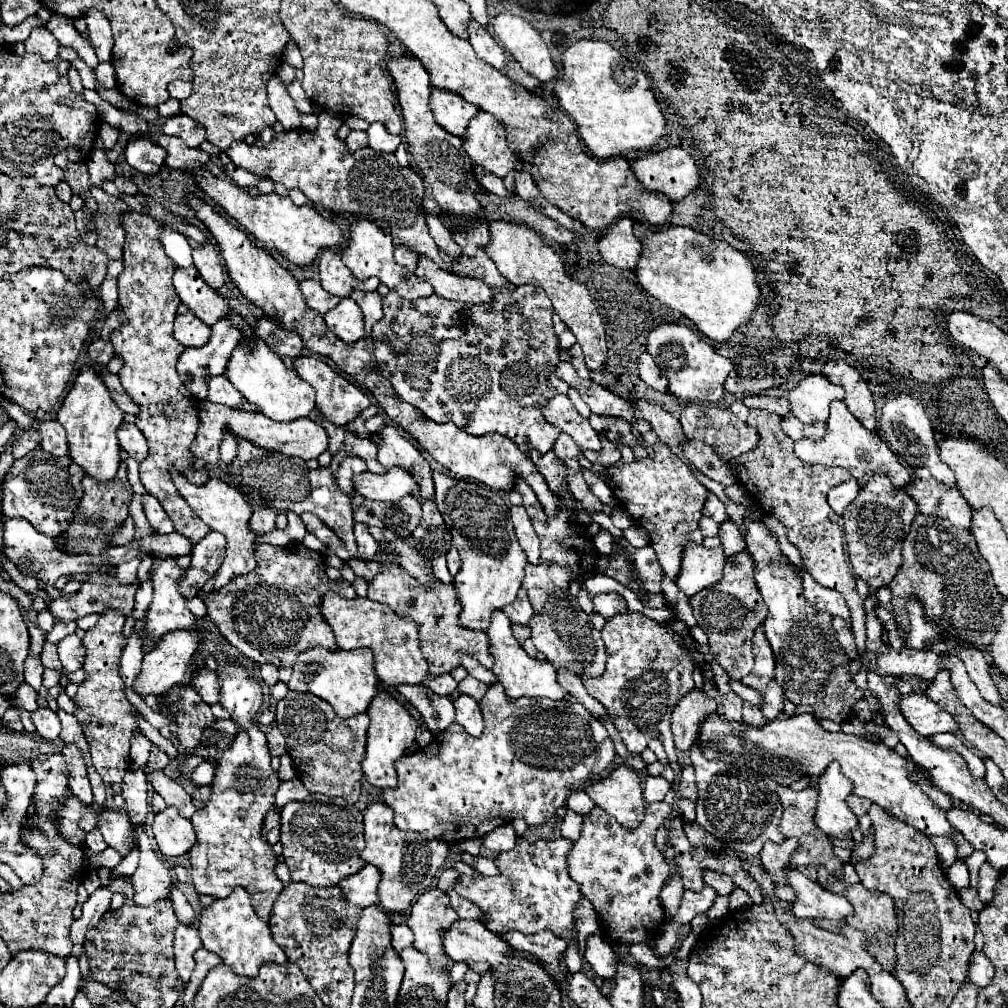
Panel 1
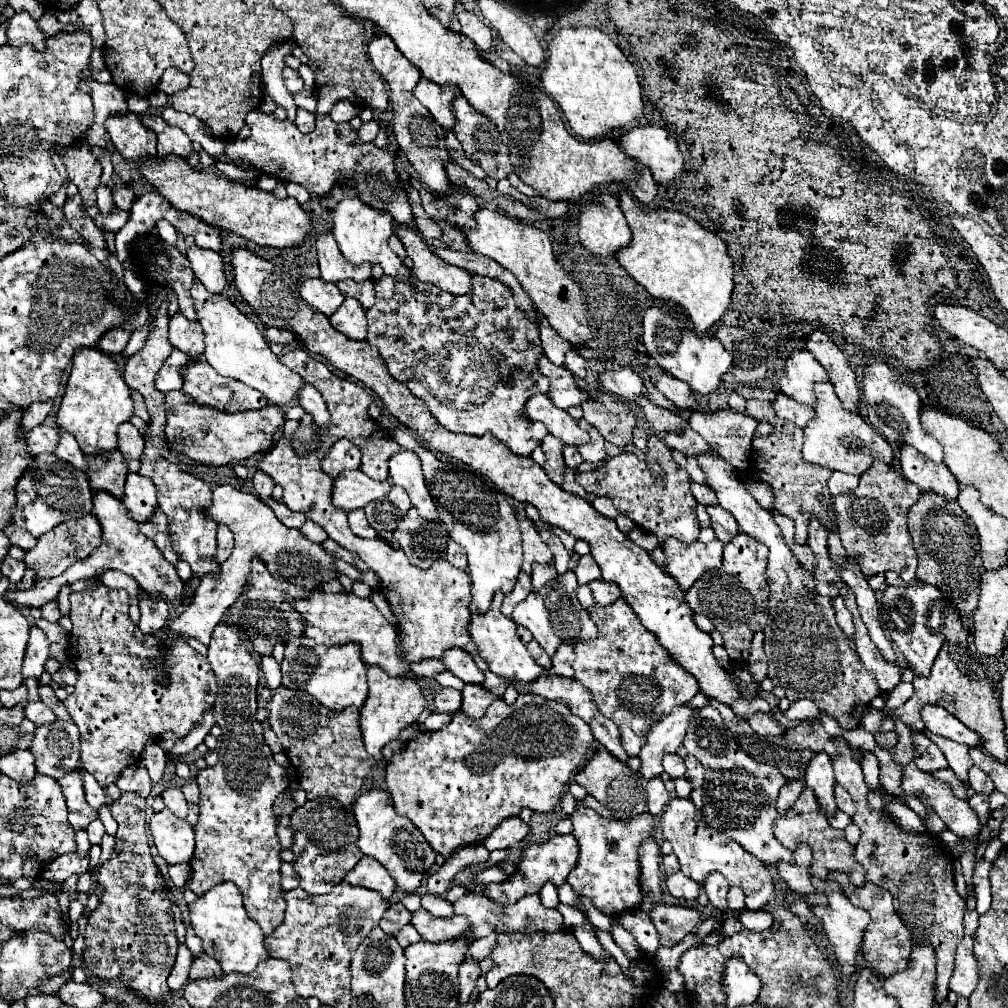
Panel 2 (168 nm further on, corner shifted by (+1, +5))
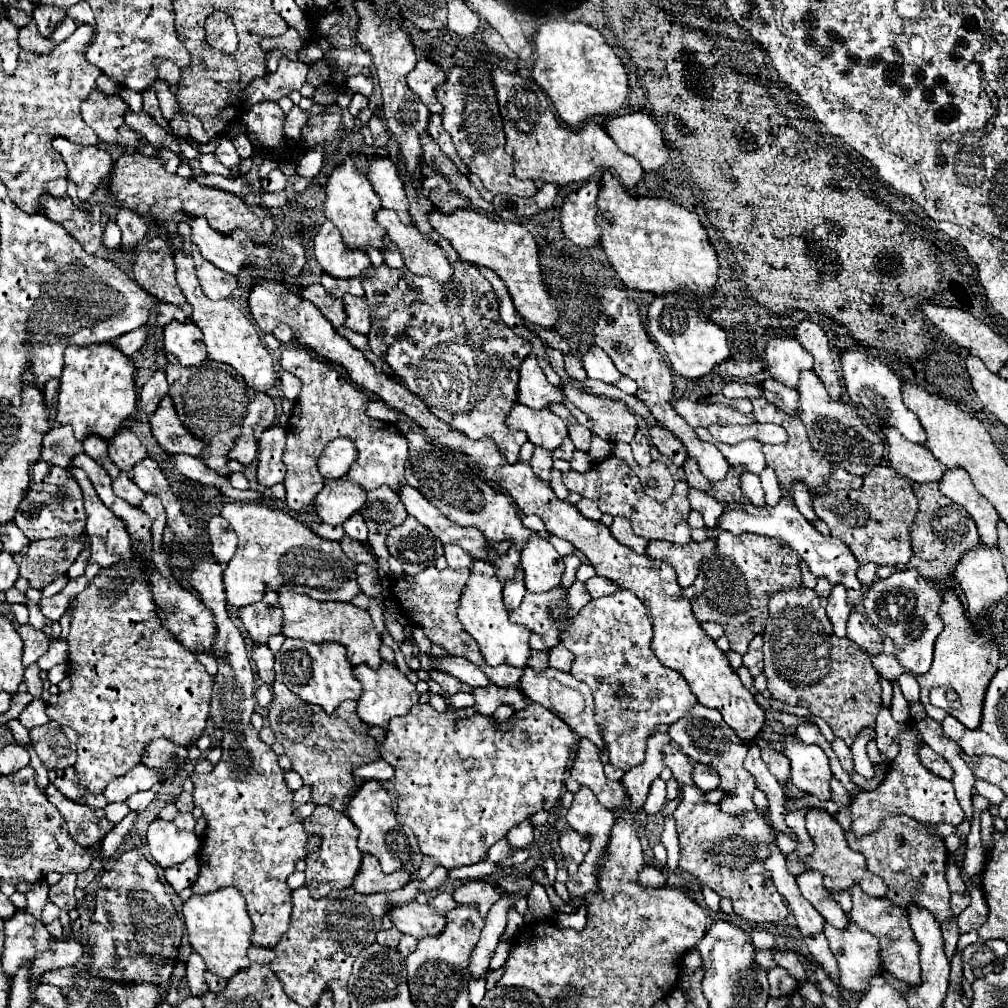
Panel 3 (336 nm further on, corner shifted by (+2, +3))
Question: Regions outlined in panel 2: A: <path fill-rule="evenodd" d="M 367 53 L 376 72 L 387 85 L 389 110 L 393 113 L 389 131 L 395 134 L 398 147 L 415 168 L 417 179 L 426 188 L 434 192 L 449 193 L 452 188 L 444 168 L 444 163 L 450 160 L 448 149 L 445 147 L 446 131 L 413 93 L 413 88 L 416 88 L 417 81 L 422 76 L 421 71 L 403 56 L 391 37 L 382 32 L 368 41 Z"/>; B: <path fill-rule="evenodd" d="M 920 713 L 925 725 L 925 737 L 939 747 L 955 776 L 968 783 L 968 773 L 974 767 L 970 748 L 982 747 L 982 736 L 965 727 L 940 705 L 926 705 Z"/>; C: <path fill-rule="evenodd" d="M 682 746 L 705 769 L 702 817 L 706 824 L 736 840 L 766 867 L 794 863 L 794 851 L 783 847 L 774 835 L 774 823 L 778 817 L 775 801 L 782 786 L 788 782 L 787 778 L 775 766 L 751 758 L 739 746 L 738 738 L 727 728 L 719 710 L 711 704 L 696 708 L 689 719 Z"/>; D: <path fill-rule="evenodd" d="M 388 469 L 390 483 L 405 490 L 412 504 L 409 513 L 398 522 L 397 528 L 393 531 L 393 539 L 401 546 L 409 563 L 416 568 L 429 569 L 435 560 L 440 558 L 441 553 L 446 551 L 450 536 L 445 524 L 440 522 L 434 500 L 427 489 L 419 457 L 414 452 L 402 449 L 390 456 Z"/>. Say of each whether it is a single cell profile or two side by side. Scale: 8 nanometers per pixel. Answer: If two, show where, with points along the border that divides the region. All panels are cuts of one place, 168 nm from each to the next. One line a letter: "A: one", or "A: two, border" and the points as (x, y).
A: one
B: two, border (925, 729), (928, 728), (933, 733), (959, 743), (964, 743), (969, 748)
C: one
D: two, border (412, 507), (424, 519), (439, 521)

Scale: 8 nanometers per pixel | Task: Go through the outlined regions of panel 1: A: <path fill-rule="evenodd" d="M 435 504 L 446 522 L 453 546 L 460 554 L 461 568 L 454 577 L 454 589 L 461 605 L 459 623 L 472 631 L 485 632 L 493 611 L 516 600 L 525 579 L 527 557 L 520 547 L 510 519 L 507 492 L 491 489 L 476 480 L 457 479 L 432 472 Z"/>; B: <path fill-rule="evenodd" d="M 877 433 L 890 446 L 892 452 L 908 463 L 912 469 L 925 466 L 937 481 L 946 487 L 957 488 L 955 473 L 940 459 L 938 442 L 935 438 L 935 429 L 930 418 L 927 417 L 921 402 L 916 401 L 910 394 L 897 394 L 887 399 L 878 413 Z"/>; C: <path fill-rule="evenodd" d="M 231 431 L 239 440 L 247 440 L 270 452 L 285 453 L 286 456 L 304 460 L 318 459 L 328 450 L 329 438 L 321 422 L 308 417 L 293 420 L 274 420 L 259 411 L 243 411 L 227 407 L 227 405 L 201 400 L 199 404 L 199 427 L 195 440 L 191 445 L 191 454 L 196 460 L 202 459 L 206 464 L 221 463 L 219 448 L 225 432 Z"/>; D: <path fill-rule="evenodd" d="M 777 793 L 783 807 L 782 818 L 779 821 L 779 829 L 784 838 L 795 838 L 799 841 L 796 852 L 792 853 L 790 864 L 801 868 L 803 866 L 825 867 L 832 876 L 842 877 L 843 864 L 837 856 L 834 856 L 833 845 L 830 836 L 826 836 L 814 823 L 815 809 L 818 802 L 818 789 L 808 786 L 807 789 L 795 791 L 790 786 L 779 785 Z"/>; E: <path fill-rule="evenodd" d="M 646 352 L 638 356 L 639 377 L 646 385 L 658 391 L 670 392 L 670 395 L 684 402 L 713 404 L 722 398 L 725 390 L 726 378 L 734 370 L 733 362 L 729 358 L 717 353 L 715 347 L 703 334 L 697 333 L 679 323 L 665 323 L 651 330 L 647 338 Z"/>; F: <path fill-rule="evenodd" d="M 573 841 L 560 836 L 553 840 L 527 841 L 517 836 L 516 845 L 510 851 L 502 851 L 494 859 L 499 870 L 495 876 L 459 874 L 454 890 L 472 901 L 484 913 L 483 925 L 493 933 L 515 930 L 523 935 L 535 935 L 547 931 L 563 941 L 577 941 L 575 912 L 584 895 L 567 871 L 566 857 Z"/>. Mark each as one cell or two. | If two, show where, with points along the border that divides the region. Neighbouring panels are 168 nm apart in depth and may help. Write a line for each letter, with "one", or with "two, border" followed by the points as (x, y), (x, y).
A: one
B: one
C: one
D: one
E: two, border (646, 351), (653, 359), (660, 375), (667, 382), (668, 391)
F: one

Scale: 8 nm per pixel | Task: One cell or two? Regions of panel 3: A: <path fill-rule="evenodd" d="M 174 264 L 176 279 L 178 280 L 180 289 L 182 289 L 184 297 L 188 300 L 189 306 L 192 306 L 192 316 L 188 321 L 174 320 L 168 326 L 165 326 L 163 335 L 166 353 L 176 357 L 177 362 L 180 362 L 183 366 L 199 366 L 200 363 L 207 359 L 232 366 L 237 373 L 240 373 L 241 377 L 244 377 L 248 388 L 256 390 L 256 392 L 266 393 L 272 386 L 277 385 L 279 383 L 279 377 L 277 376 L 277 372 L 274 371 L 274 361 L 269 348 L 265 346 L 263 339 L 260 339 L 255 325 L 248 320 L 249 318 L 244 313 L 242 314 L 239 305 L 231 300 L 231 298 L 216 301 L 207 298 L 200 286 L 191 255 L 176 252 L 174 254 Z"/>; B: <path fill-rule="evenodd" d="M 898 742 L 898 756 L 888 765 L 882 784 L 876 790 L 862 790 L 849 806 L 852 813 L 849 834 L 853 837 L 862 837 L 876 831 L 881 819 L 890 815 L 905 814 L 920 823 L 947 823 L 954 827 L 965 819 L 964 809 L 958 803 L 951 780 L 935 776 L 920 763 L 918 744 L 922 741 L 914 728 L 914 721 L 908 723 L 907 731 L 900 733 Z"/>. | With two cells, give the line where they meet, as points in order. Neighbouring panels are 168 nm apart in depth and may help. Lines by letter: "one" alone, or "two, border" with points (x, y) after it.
A: two, border (191, 319), (202, 335), (207, 358)
B: one

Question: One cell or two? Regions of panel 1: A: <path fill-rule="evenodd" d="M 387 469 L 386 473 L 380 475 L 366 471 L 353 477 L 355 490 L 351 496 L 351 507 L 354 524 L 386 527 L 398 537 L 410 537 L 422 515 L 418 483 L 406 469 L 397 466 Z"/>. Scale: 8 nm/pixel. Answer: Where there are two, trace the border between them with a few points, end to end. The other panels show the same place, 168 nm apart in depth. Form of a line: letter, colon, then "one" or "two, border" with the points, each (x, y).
A: two, border (352, 494), (358, 494), (373, 500), (394, 501), (407, 495), (420, 500)

